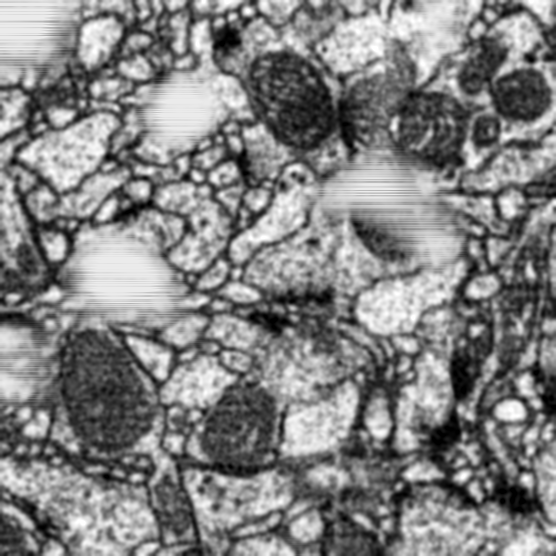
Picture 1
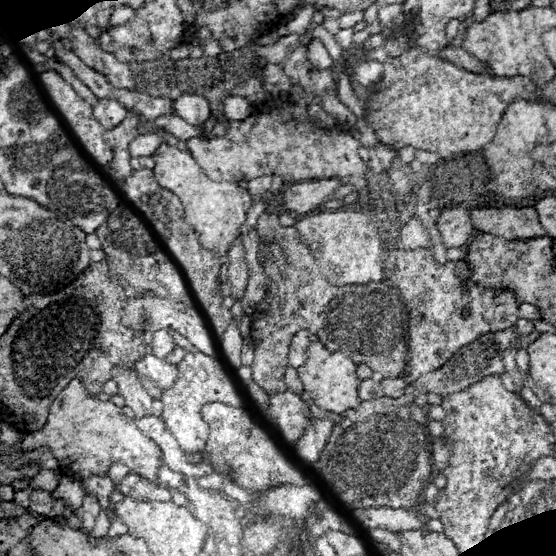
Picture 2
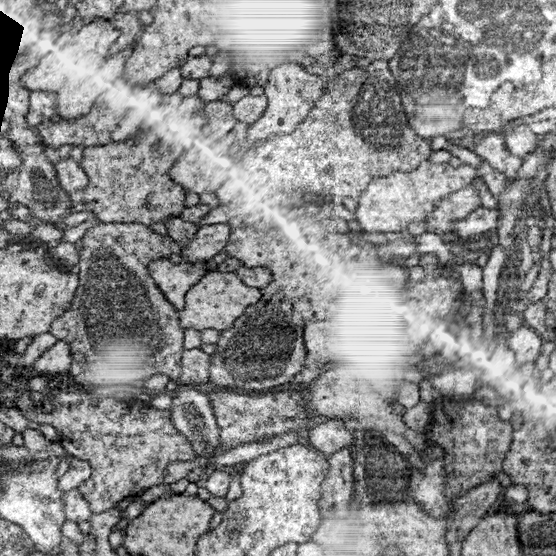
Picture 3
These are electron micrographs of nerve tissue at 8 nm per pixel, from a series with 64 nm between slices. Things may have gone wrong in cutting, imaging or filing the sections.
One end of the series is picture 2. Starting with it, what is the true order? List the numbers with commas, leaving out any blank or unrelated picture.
2, 1, 3

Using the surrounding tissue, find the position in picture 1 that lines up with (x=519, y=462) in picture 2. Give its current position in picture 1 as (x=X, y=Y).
(x=65, y=537)

